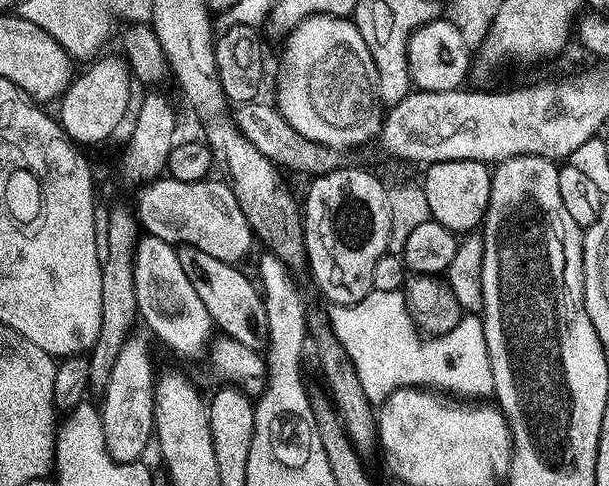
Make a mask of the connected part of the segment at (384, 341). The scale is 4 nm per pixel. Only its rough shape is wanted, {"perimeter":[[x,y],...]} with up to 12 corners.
{"perimeter":[[400,290],[331,305],[334,340],[381,403],[494,394],[485,331],[424,339]]}

